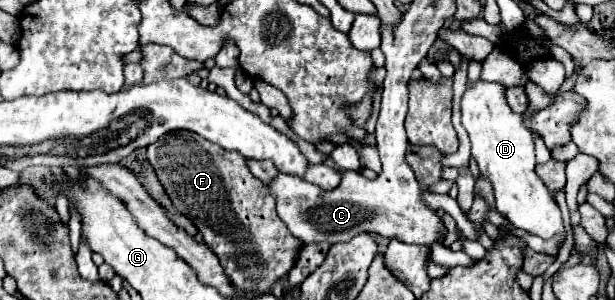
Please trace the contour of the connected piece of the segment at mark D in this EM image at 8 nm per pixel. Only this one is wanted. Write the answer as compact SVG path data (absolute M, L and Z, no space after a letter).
M478 80L474 86L468 86L464 96L462 96L462 126L470 134L472 158L476 160L476 164L480 168L480 174L492 184L492 190L494 190L494 196L496 196L496 210L502 216L506 216L516 228L522 228L522 230L526 230L534 236L540 236L544 240L548 240L552 236L558 236L560 238L558 246L562 246L566 242L568 232L564 228L558 204L554 202L552 194L548 192L548 188L544 186L540 176L534 172L534 168L536 168L536 162L534 162L534 136L526 128L524 116L510 110L504 92L506 92L506 88L500 86L500 84Z

